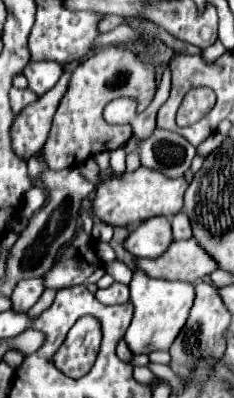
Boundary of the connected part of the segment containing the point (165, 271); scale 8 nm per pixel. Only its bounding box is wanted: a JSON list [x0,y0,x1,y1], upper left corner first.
[136,238,218,282]

